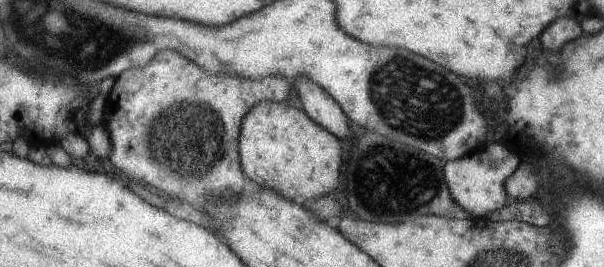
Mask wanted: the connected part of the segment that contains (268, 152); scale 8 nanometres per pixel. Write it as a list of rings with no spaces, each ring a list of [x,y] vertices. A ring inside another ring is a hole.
[[[259,102],[249,110],[240,127],[239,157],[240,166],[253,183],[271,187],[295,201],[337,191],[341,171],[345,171],[345,143],[313,123],[301,107],[284,102]]]

